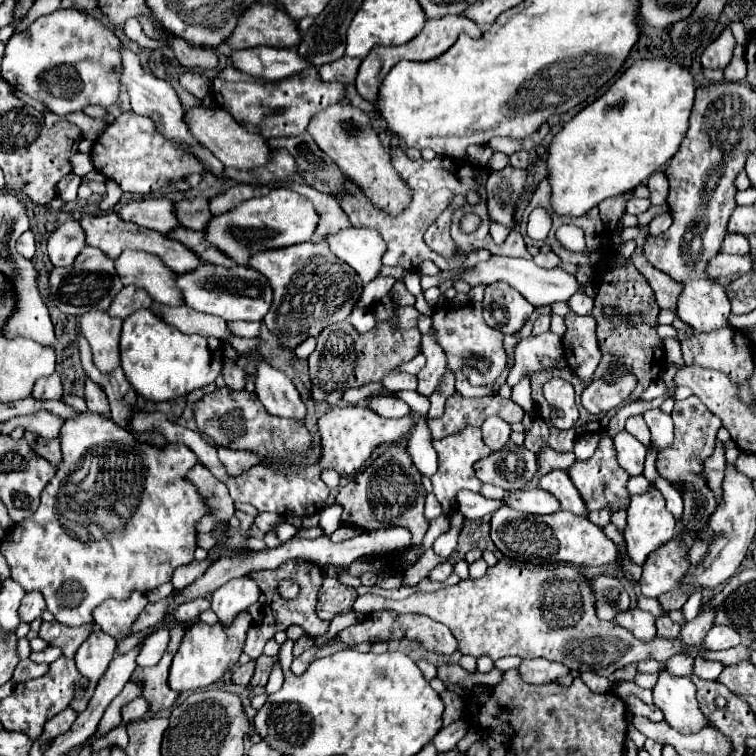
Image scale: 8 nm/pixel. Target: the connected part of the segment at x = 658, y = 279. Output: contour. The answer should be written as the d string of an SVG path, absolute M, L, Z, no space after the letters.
M641 247L635 249L635 253L631 255L631 261L643 273L643 277L647 279L647 283L651 285L651 289L655 293L655 299L657 299L657 305L661 309L671 309L671 311L677 313L677 299L679 299L679 293L683 291L681 285L677 281L673 281L671 277L667 277L665 273L661 273L659 269L655 269L645 259Z

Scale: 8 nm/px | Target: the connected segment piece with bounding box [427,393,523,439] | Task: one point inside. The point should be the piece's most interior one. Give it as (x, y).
(459, 412)

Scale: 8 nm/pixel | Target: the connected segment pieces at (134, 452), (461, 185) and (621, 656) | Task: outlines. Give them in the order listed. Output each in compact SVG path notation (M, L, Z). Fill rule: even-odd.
M79 413L71 419L67 419L63 429L61 429L61 451L63 451L63 461L59 463L55 477L43 489L39 509L29 519L23 519L21 523L15 523L15 527L11 531L11 537L5 535L5 539L1 543L1 553L5 555L5 559L11 567L11 579L13 581L17 581L25 591L33 591L33 589L41 591L45 601L47 601L47 609L55 615L55 619L61 625L79 627L79 625L85 625L85 623L93 621L93 615L91 615L93 609L99 603L103 603L105 599L127 599L133 591L147 593L147 591L167 583L171 579L171 573L177 567L191 563L193 553L195 553L195 535L197 535L193 525L195 525L197 519L201 519L203 515L209 515L211 511L207 509L203 497L197 495L195 487L185 479L187 471L197 463L195 453L187 445L169 443L165 449L151 447L147 443L135 441L135 437L129 431L117 427L111 419L105 419L105 417L99 417L99 415L93 415L93 413ZM93 501L99 501L99 505L95 509L93 509Z
M301 133L299 137L287 137L287 139L269 139L267 143L269 143L271 147L285 147L285 149L291 153L291 157L295 157L297 175L299 175L307 185L319 189L321 193L333 195L333 197L339 201L341 209L347 213L347 217L349 217L349 221L351 221L353 227L371 227L371 229L377 229L377 231L383 235L383 239L385 239L385 243L387 243L387 251L385 251L385 255L383 255L383 265L399 265L399 267L403 267L405 271L415 271L415 269L421 265L421 261L431 259L439 269L455 269L455 267L461 267L461 265L465 263L467 255L469 255L471 251L475 251L475 249L489 249L491 253L497 251L497 245L493 243L493 239L491 239L491 235L489 235L489 215L487 215L487 207L485 207L483 201L481 201L479 205L471 207L471 213L479 213L479 217L481 217L481 229L477 229L477 231L473 231L473 233L463 233L463 231L459 229L459 221L461 221L461 217L463 217L469 209L463 209L463 211L455 213L453 227L451 227L451 235L453 235L453 239L455 239L455 243L457 243L457 247L459 247L459 251L461 251L457 259L453 259L453 261L443 259L443 257L437 255L433 249L429 249L429 247L425 245L425 241L423 241L423 235L425 235L427 227L447 209L449 201L451 201L457 193L467 195L469 189L477 189L477 187L475 187L475 179L473 179L473 177L475 177L473 165L471 165L471 181L459 181L459 177L457 177L457 173L455 173L459 167L457 167L457 163L455 163L453 159L439 155L439 157L435 157L433 161L425 161L425 159L413 161L413 159L409 159L401 149L391 147L391 163L393 163L395 171L399 173L401 181L413 191L413 199L411 199L411 203L407 205L407 209L403 209L403 213L399 213L399 215L393 217L391 213L387 213L387 211L379 209L375 203L371 203L371 201L367 199L367 195L363 195L363 189L359 189L347 175L343 175L341 169L335 165L335 161L331 161L331 157L327 157L327 155L313 143L313 139L311 139L309 133Z
M499 560L487 569L481 579L465 579L433 593L415 591L407 599L399 601L367 593L356 599L353 608L364 615L382 610L425 613L431 619L447 625L453 637L459 641L459 651L475 659L481 655L489 655L493 661L507 655L517 655L521 659L543 657L563 663L571 671L591 671L603 677L609 677L613 671L643 659L655 659L663 665L679 651L693 659L703 657L719 661L725 667L751 659L751 649L745 645L725 651L709 651L701 645L687 647L681 643L681 637L655 637L653 641L643 643L627 629L615 625L615 621L599 621L595 613L595 595L591 593L591 585L587 585L587 577L569 565L557 565L555 569L528 569Z

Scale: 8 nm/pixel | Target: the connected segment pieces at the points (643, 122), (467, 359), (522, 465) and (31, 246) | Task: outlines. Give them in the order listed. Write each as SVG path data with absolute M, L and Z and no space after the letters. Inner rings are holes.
M645 59L633 63L603 97L581 109L551 139L547 159L547 179L551 183L549 203L553 213L561 217L563 215L581 217L589 209L597 207L601 201L635 189L637 185L645 183L655 171L663 169L667 161L679 151L679 145L687 133L693 99L695 99L693 77L685 67L679 67L663 59L653 61Z
M467 301L463 307L453 307L451 303L435 307L431 315L431 329L435 333L435 341L445 351L447 371L461 371L471 385L493 385L505 369L507 355L503 349L503 333L485 325L481 303Z
M511 432L513 447L493 451L475 463L475 475L481 483L503 489L521 489L537 473L537 457L524 444L524 432ZM521 446L521 447L519 447Z
M27 231L23 233L19 239L17 239L17 253L23 255L25 259L31 259L35 255L35 239L33 239L33 233Z

